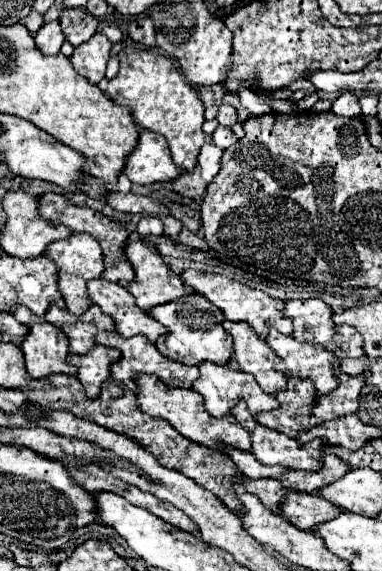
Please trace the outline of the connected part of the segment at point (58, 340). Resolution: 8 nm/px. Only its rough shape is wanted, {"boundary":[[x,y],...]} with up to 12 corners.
{"boundary":[[32,321],[22,341],[30,377],[76,375],[62,329]]}

